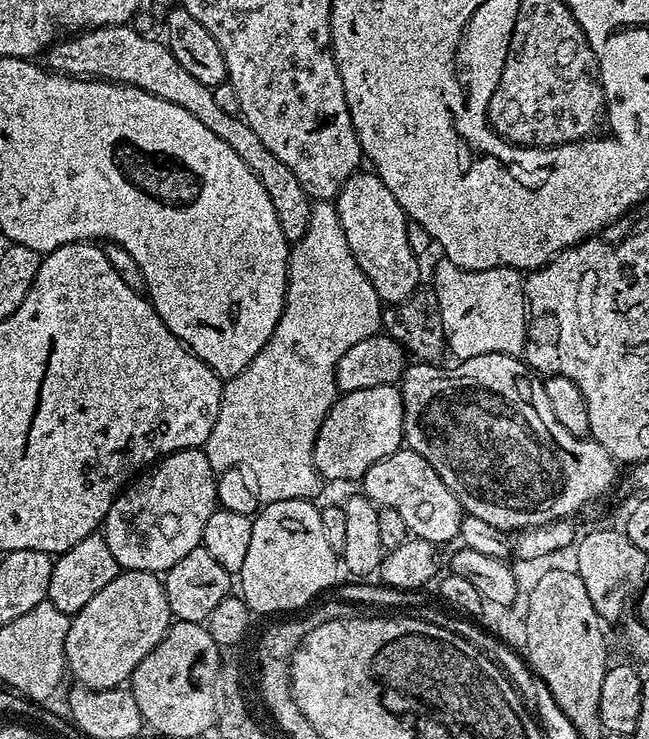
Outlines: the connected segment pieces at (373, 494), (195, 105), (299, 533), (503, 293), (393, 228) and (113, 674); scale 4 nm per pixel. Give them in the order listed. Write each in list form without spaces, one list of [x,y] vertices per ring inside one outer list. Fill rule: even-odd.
[[[401,446],[394,454],[374,462],[374,466],[370,466],[370,470],[366,470],[362,487],[364,487],[362,488],[363,495],[367,496],[373,504],[397,512],[406,522],[409,533],[415,539],[443,546],[459,537],[460,527],[466,515],[464,507],[460,505],[459,498],[453,494],[450,486],[446,486],[446,482],[442,482],[442,478],[438,478],[434,466],[430,466],[430,462],[426,462],[426,458],[422,458],[422,454],[418,454],[414,449]]]
[[[123,24],[84,30],[68,38],[72,40],[64,39],[57,39],[56,43],[47,49],[47,67],[51,71],[61,72],[64,76],[129,84],[146,90],[166,102],[174,102],[174,106],[182,106],[182,110],[194,114],[194,118],[198,118],[198,122],[202,122],[206,130],[218,134],[218,138],[226,142],[226,146],[230,146],[230,150],[234,150],[234,154],[238,154],[238,158],[242,158],[246,166],[250,166],[254,178],[258,178],[258,182],[266,186],[266,194],[270,194],[270,203],[274,205],[274,214],[278,214],[278,226],[282,226],[284,237],[290,242],[295,242],[302,238],[302,234],[306,234],[306,226],[310,226],[313,201],[306,194],[306,190],[302,190],[302,182],[294,178],[294,170],[290,170],[286,162],[280,161],[267,148],[262,138],[258,138],[258,134],[250,130],[250,126],[243,118],[231,112],[224,112],[222,106],[214,102],[212,88],[198,82],[198,79],[174,58],[167,43],[159,40],[159,44],[158,41],[135,32],[132,26]]]
[[[287,500],[263,505],[259,509],[261,512],[255,513],[250,530],[250,547],[246,553],[246,562],[242,562],[242,570],[238,574],[238,592],[249,613],[292,614],[296,612],[295,608],[305,607],[304,609],[307,609],[317,599],[315,596],[319,592],[326,591],[335,582],[336,575],[341,575],[341,561],[338,559],[337,552],[330,550],[330,542],[322,527],[320,508],[314,505],[312,500]]]
[[[437,259],[431,287],[442,314],[444,342],[457,361],[478,354],[520,356],[528,337],[528,314],[524,299],[524,276],[515,268],[462,270],[454,262]]]
[[[357,171],[343,184],[334,201],[336,213],[359,269],[370,279],[380,300],[387,305],[400,304],[419,289],[422,262],[408,243],[409,219],[402,206],[374,172],[364,171]]]
[[[121,570],[114,578],[114,582],[108,583],[82,610],[78,610],[69,622],[69,632],[65,640],[64,662],[67,671],[77,685],[86,688],[118,688],[131,677],[133,670],[162,642],[162,638],[168,633],[174,623],[174,617],[170,610],[170,602],[166,602],[166,590],[164,581],[155,572],[133,572]]]

